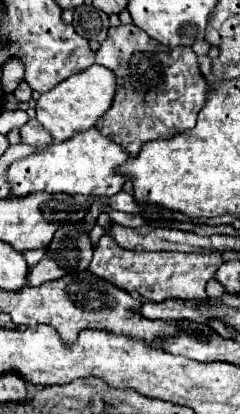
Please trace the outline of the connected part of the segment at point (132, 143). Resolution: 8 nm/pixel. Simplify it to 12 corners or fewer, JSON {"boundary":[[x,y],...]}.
{"boundary":[[108,29],[116,75],[96,129],[136,157],[196,125],[206,79],[192,47]]}

